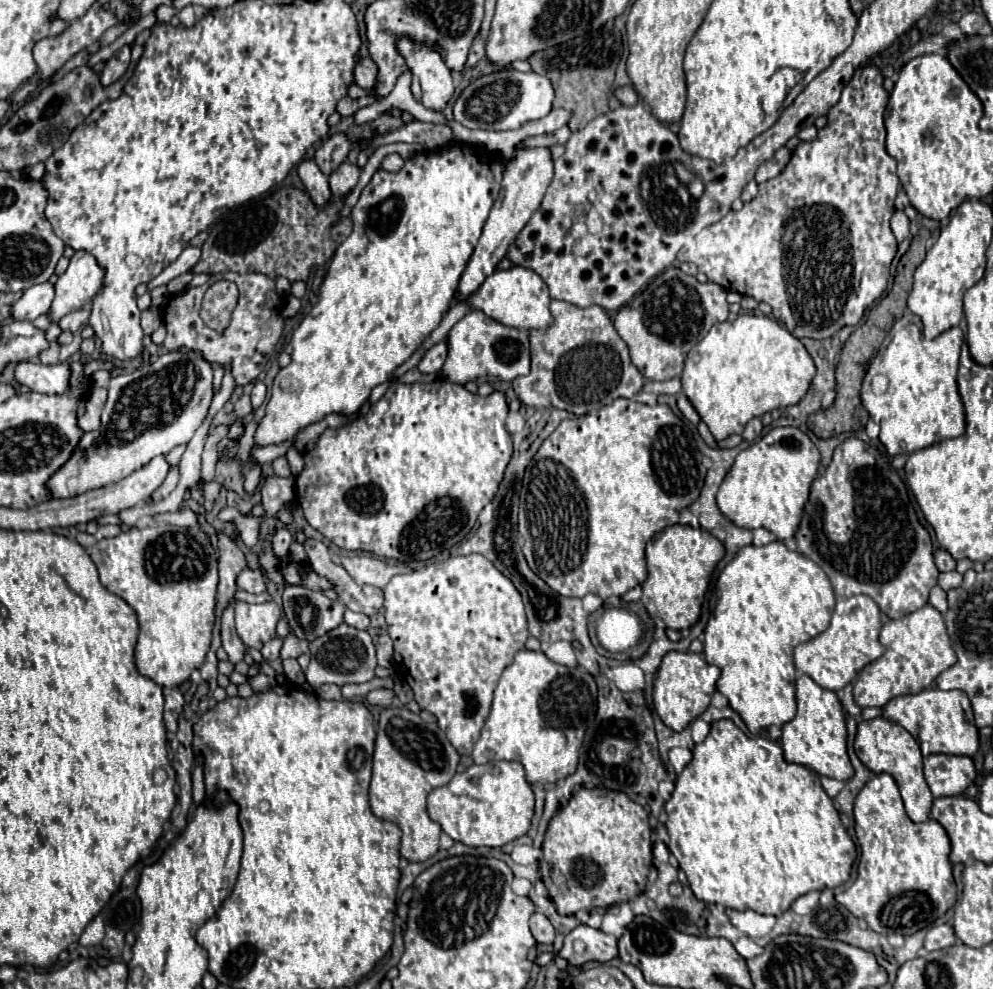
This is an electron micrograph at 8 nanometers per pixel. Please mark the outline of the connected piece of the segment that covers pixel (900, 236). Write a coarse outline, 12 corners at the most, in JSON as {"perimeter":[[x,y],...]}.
{"perimeter":[[896,211],[890,223],[896,239],[908,237],[908,217]]}

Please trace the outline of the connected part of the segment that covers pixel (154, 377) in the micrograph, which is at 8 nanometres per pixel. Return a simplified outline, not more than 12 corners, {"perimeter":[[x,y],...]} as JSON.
{"perimeter":[[198,351],[112,377],[102,427],[50,477],[66,499],[186,445],[214,397]]}

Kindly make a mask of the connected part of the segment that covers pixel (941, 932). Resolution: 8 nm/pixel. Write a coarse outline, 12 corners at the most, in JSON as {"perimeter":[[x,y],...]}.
{"perimeter":[[944,923],[926,933],[928,951],[956,943],[952,925]]}

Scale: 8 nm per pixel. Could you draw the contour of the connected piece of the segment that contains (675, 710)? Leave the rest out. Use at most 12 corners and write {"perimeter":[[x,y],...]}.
{"perimeter":[[670,651],[654,681],[654,709],[684,731],[710,705],[720,669]]}

